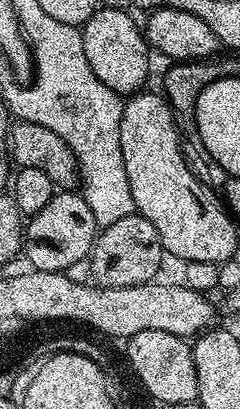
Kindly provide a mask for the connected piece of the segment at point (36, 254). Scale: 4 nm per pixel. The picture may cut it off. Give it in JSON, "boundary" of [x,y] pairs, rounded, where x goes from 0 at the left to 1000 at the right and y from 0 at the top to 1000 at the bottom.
{"boundary":[[[308,465],[246,467],[200,494],[200,504],[167,513],[167,523],[121,531],[100,557],[104,633],[125,633],[121,653],[146,665],[275,665],[321,636],[354,638],[371,628],[413,565],[400,533],[383,533],[383,513],[354,484]]]}

